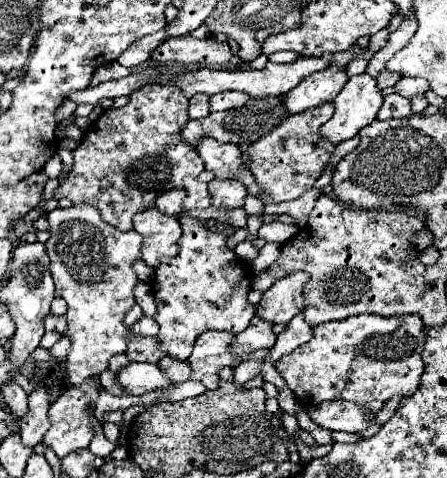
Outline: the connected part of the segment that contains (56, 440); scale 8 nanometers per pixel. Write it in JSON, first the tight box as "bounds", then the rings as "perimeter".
{"bounds":[44,379,98,459],"perimeter":[[[86,379],[82,385],[78,387],[68,387],[48,409],[48,419],[52,423],[52,427],[48,429],[48,433],[44,435],[44,445],[50,445],[54,449],[54,453],[58,455],[58,459],[66,457],[68,453],[74,453],[78,449],[86,449],[94,437],[92,433],[92,421],[90,421],[90,413],[84,409],[90,401],[96,403],[98,397],[98,385],[94,379]]]}

